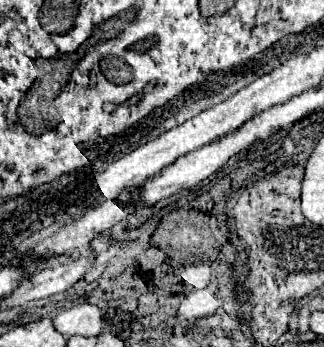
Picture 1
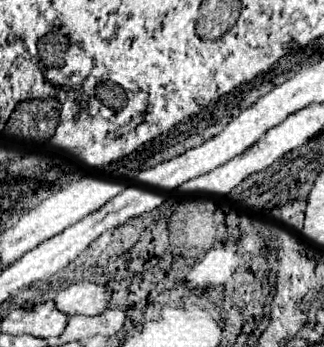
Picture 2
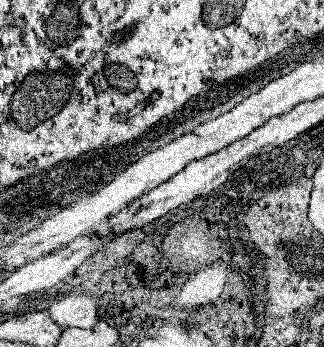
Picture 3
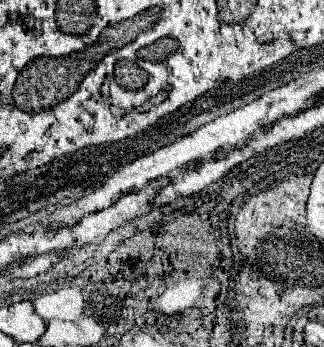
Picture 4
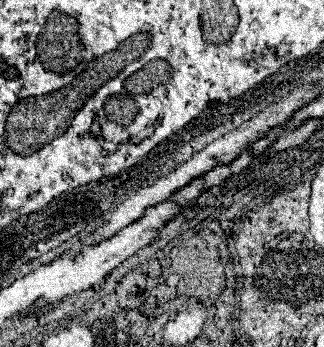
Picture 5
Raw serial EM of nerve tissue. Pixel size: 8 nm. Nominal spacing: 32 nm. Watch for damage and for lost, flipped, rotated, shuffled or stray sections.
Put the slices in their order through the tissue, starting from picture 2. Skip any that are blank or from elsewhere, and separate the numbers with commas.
2, 3, 1, 4, 5

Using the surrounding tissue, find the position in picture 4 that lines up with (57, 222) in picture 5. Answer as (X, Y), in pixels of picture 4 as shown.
(56, 181)

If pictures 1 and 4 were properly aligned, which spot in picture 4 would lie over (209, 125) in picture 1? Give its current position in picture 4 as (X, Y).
(218, 134)

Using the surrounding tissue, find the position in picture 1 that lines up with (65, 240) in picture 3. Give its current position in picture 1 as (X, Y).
(73, 249)

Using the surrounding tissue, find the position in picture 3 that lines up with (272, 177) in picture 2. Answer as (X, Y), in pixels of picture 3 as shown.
(277, 162)

